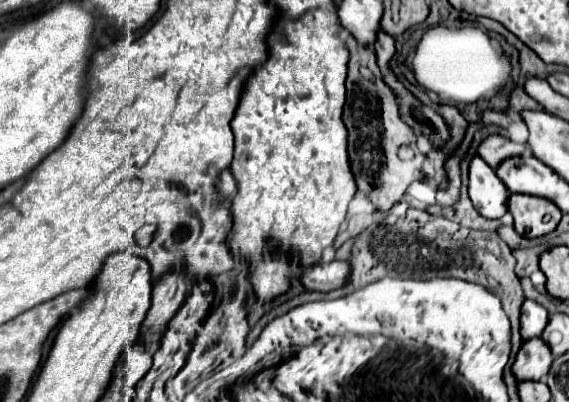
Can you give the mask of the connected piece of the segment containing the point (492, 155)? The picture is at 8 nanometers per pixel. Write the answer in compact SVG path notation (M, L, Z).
M488 135L480 147L478 147L478 155L482 155L482 159L494 169L498 167L498 163L510 155L522 155L526 149L526 145L522 143L514 143L508 137L502 135Z

